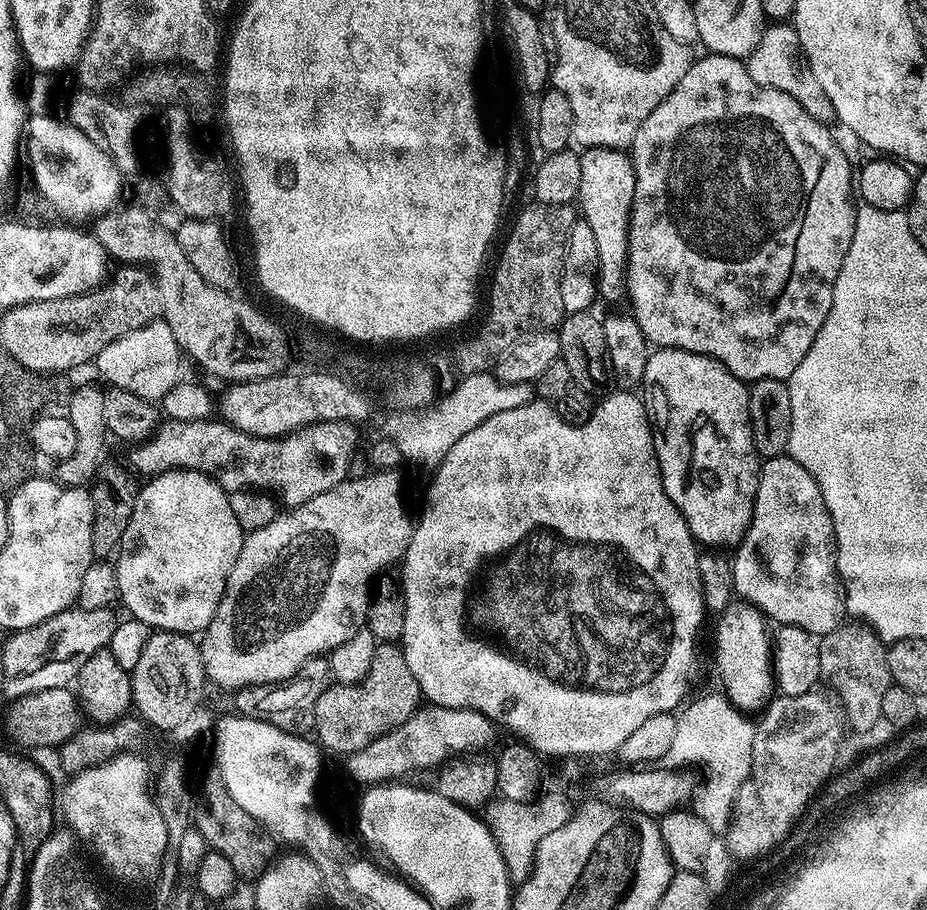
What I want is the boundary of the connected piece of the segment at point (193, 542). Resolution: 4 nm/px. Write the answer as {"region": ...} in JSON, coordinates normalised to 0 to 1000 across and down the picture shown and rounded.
{"region":[[[187,514],[174,523],[163,524],[156,532],[160,533],[148,540],[147,555],[123,615],[128,663],[134,663],[138,671],[135,674],[141,680],[157,684],[165,692],[219,696],[235,670],[248,626],[252,626],[252,618],[257,618],[264,582],[257,578],[257,569],[252,569],[252,560],[248,560],[246,542],[228,523],[203,514]]]}

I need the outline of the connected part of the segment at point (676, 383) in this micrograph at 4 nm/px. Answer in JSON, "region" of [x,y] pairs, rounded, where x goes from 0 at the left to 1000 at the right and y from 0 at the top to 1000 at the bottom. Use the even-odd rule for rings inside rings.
{"region":[[[708,382],[695,403],[694,426],[693,438],[703,463],[703,485],[717,543],[727,556],[731,556],[736,569],[740,569],[740,578],[756,599],[796,599],[810,574],[822,507],[816,500],[811,485],[807,454],[808,423],[765,391],[735,382]]]}

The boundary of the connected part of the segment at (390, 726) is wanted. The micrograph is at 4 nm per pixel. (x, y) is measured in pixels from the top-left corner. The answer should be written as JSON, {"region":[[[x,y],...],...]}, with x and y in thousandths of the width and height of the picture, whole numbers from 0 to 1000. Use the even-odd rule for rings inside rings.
{"region":[[[434,719],[427,721],[402,720],[401,731],[395,745],[386,752],[355,751],[354,757],[343,767],[343,776],[339,776],[339,793],[337,800],[341,804],[340,812],[346,823],[358,826],[379,829],[399,820],[417,804],[423,804],[438,789],[448,785],[454,777],[455,762],[447,741],[442,741],[442,732]]]}

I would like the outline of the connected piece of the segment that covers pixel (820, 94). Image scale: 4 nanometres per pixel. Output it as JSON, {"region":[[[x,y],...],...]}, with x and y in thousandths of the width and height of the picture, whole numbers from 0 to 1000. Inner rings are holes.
{"region":[[[830,25],[821,34],[813,55],[805,63],[805,69],[809,86],[813,86],[818,95],[844,99],[859,109],[861,116],[869,120],[882,134],[892,137],[899,135],[898,113],[891,108],[887,95],[882,95],[882,86],[878,86],[878,77],[874,77],[865,46],[861,46],[861,37],[853,25]]]}

